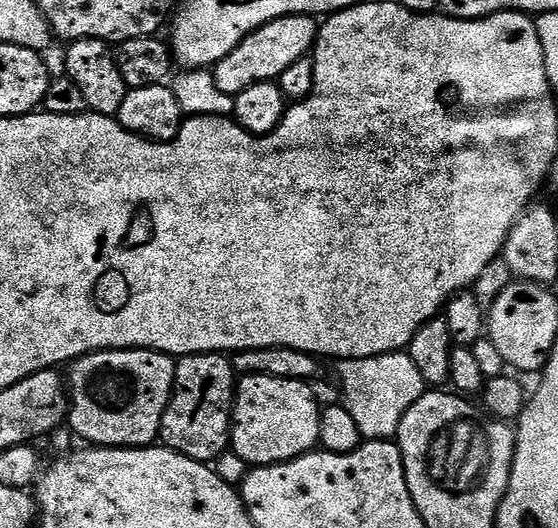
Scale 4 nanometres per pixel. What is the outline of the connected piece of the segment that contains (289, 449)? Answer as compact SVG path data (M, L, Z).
M248 374L237 383L234 396L234 413L232 415L232 448L251 467L272 466L276 462L291 462L302 454L309 454L319 445L320 436L320 402L314 399L314 390L306 380L292 380L291 378L277 378L267 374Z

